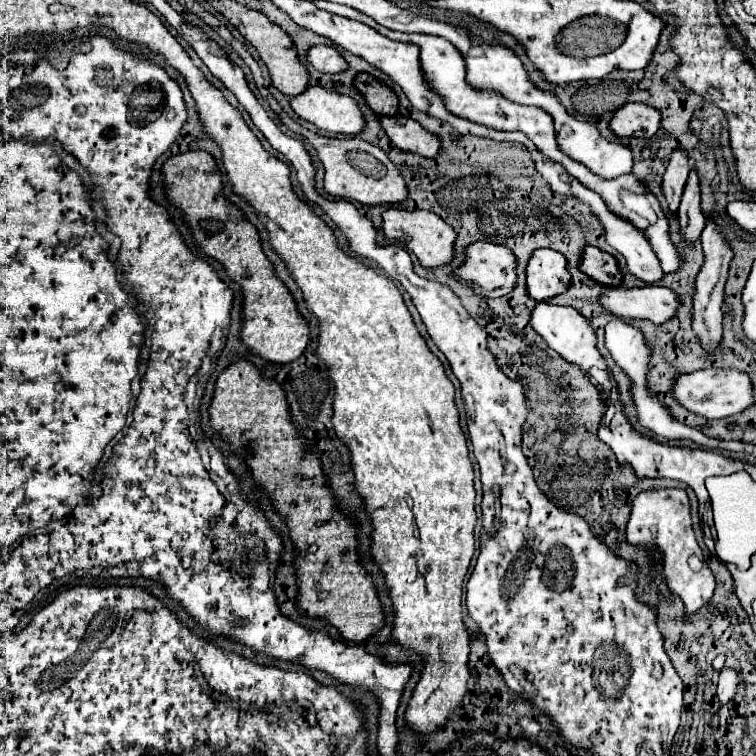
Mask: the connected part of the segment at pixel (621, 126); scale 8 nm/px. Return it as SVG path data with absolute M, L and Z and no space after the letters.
M625 104L613 114L609 128L617 138L651 138L659 128L659 112L647 104Z

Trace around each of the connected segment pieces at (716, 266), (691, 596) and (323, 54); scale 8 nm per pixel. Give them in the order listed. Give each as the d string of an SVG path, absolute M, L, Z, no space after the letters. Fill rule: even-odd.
M707 222L703 234L701 234L701 242L703 242L703 252L705 252L705 262L695 278L695 294L693 294L693 332L699 338L701 348L707 354L719 354L719 342L723 340L723 328L721 328L721 318L723 318L723 286L727 280L727 270L729 270L729 262L733 258L731 248L725 244L723 234L719 232L719 228L713 222Z
M661 488L661 490L647 490L633 498L631 502L631 514L627 522L627 542L633 546L643 546L653 552L659 550L661 562L663 562L663 578L673 594L677 594L683 604L685 612L693 614L697 612L711 596L715 588L715 578L709 570L709 566L703 566L699 572L693 572L687 564L687 558L691 554L699 554L701 548L695 540L693 526L691 526L691 514L689 514L689 498L685 490L677 488Z
M311 46L307 50L307 62L315 70L329 72L329 74L337 74L347 68L347 62L343 60L343 56L331 46Z

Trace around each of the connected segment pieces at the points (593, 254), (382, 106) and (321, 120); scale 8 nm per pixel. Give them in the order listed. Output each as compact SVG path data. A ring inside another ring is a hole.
M595 246L583 248L579 268L583 268L583 272L589 278L593 278L595 282L599 282L603 286L619 286L621 284L621 272L617 268L617 260L611 254L601 252Z
M357 74L355 76L355 88L359 94L363 94L367 106L377 114L377 116L393 116L397 112L397 96L393 94L391 88L381 84L377 78L371 74Z
M309 86L301 96L291 96L289 104L301 120L307 120L321 130L355 136L365 126L355 100L321 86Z

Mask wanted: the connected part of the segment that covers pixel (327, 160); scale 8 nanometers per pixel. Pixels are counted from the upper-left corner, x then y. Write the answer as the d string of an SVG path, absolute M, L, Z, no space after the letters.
M317 134L317 140L311 140L317 144L317 156L325 168L323 188L329 196L345 198L345 200L357 200L361 204L395 204L403 202L407 198L407 186L401 178L399 170L391 164L387 154L373 146L359 136L355 138L325 138Z

